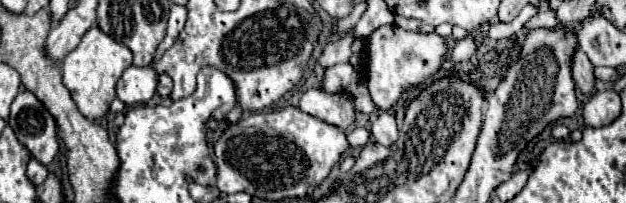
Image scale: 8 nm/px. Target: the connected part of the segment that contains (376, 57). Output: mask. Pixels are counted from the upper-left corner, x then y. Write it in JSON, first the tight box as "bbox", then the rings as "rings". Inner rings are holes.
{"bbox":[350,25,448,111],"rings":[[[384,25],[368,37],[358,37],[352,43],[350,63],[364,75],[372,99],[380,111],[388,111],[408,87],[422,85],[428,77],[440,71],[448,55],[448,43],[438,33],[406,31],[396,25]]]}

